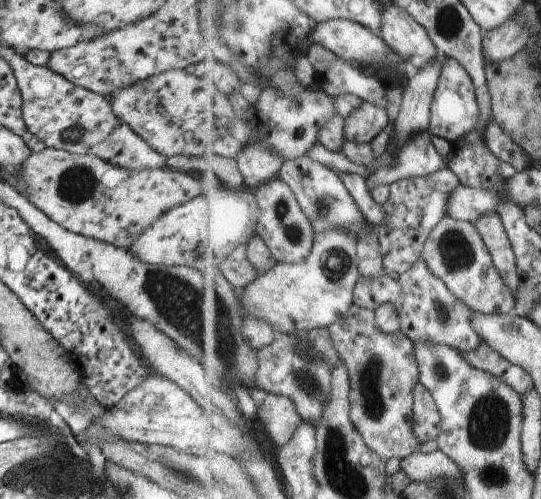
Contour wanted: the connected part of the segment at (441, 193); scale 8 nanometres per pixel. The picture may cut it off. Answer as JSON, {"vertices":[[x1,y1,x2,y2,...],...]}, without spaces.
{"vertices":[[447,167,430,176,407,178,391,185,393,195,385,204,389,223,380,226,381,243,386,257,388,275,406,274,424,256,430,237,444,219,449,216,453,194,463,185,461,176]]}

